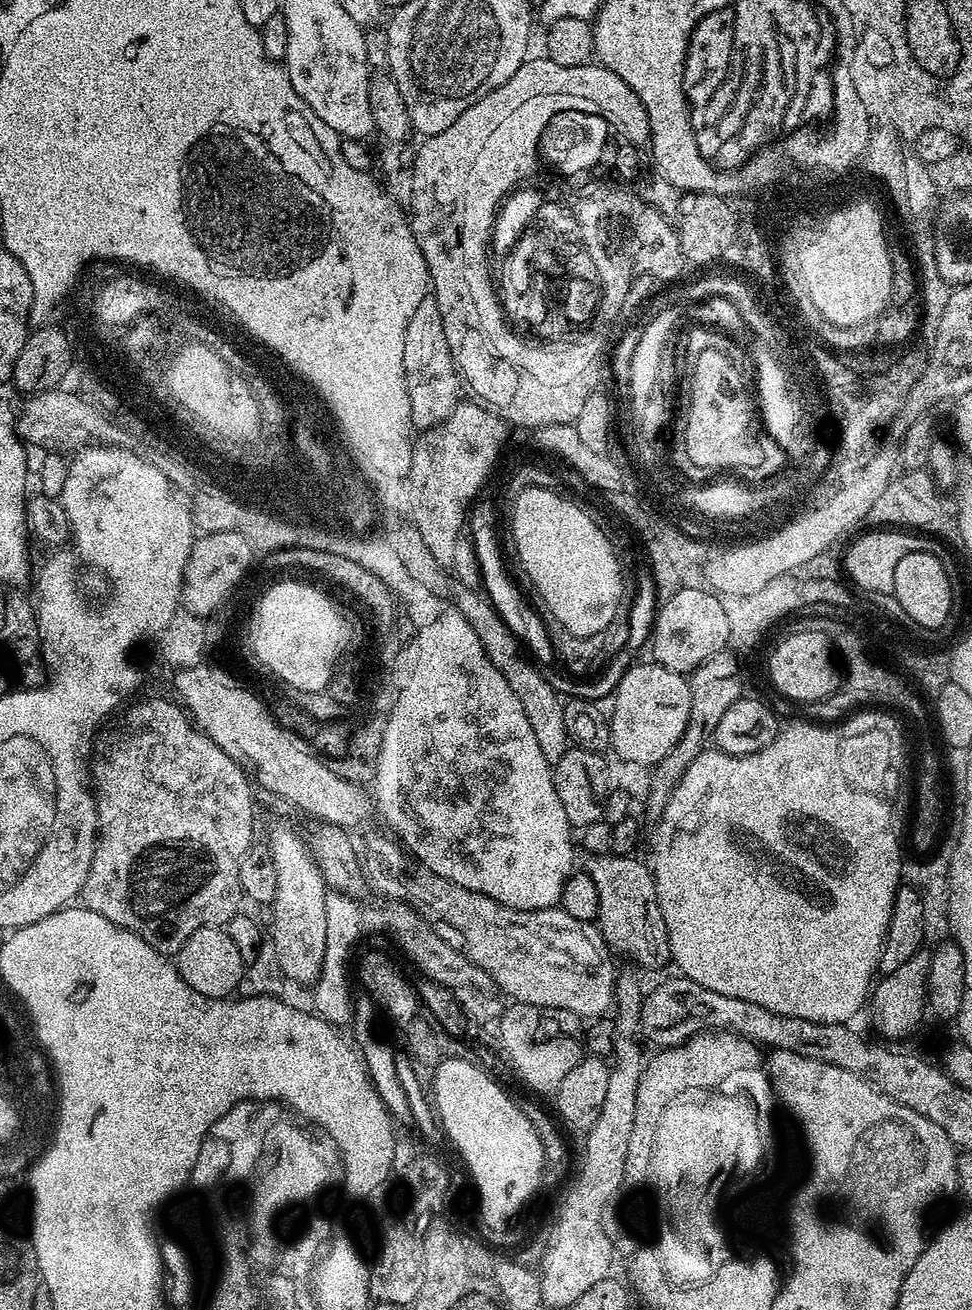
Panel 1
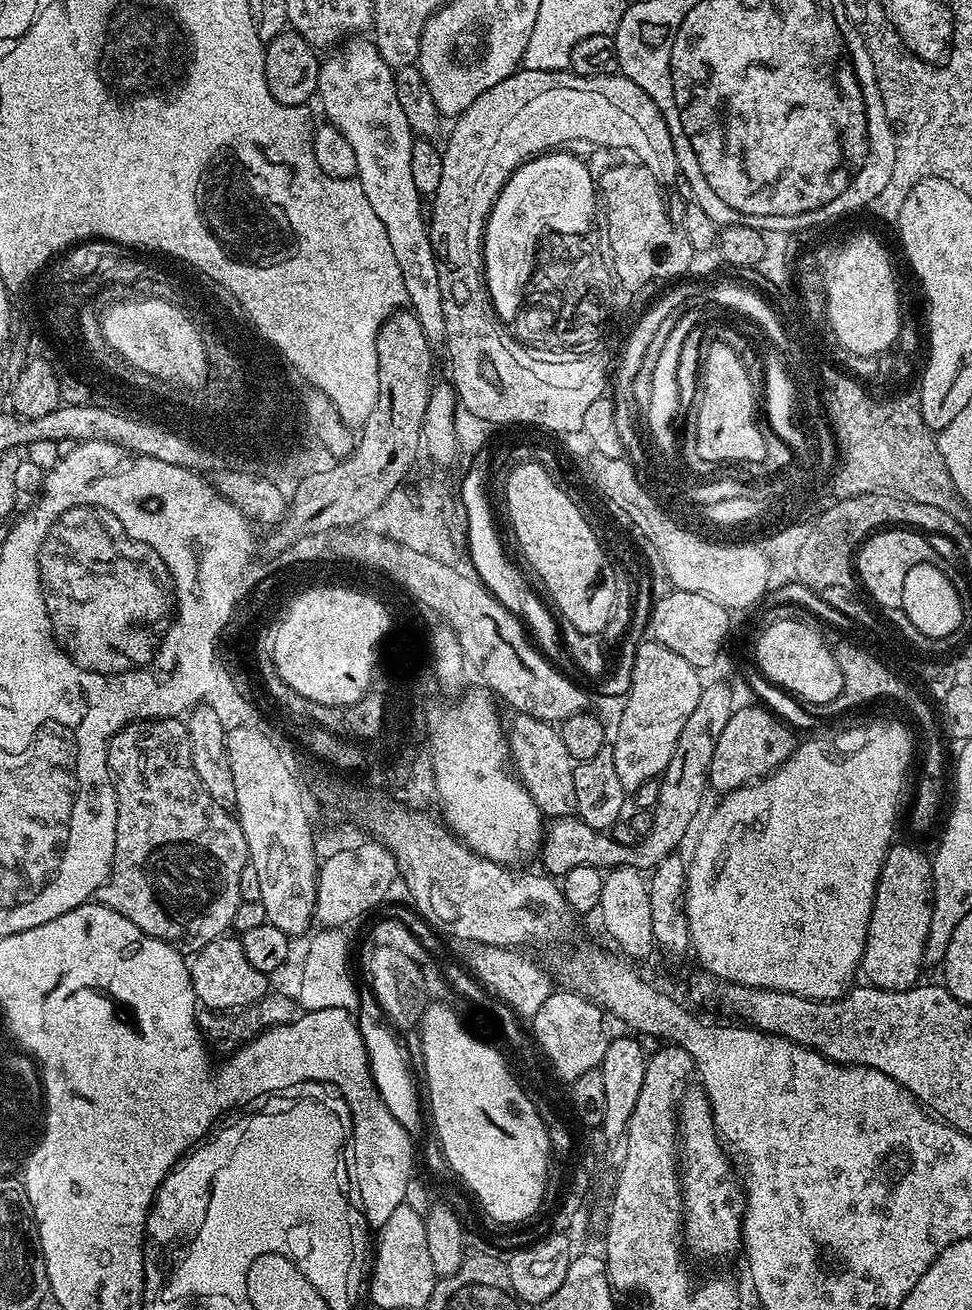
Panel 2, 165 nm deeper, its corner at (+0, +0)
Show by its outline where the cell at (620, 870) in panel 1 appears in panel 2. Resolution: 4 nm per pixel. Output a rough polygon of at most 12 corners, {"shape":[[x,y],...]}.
{"shape":[[514,713],[513,771],[540,812],[575,815],[575,765],[559,729]]}

